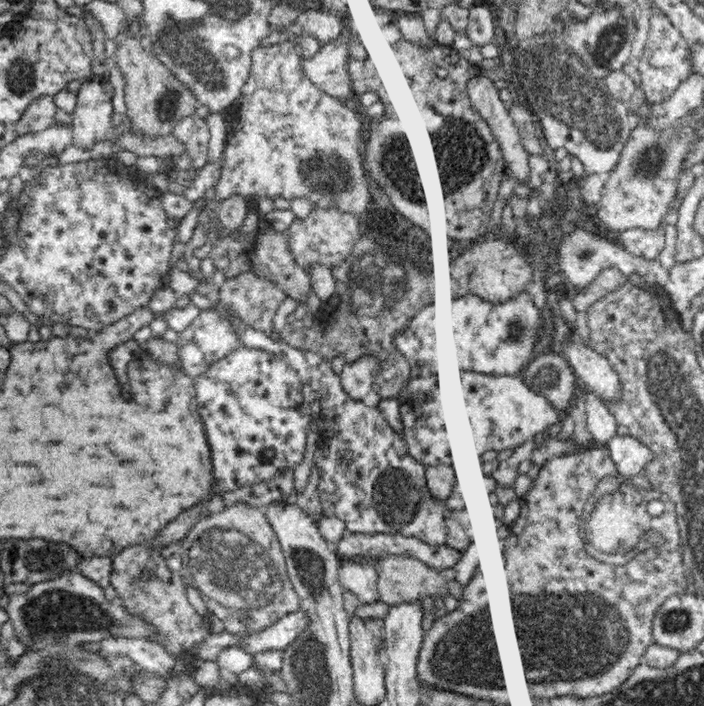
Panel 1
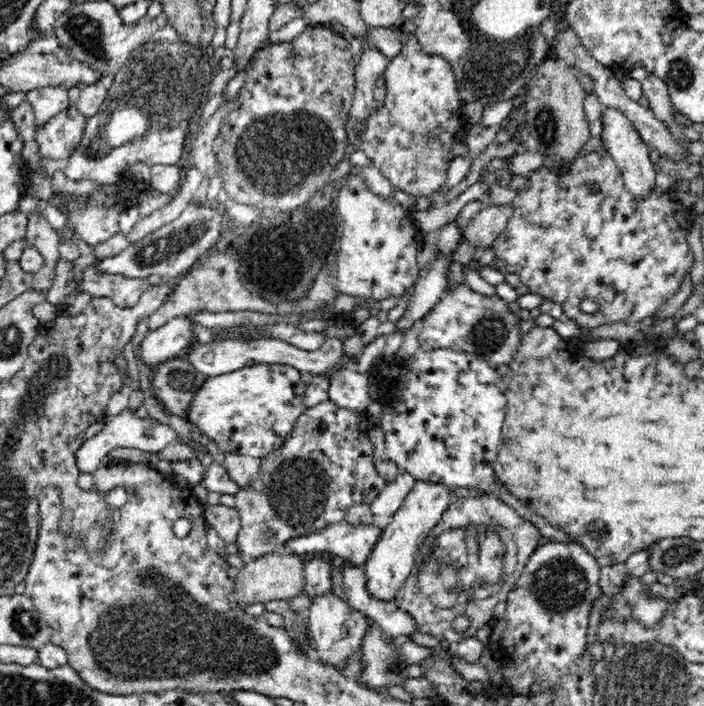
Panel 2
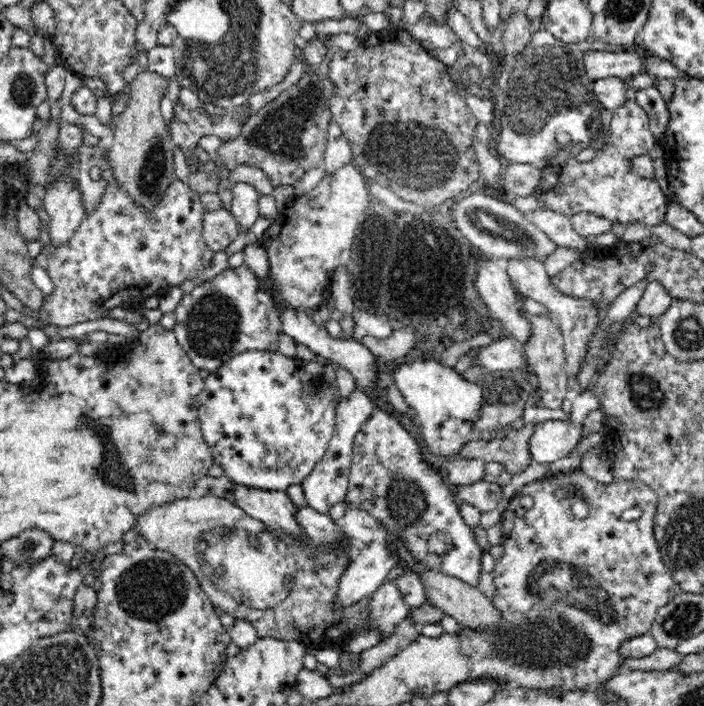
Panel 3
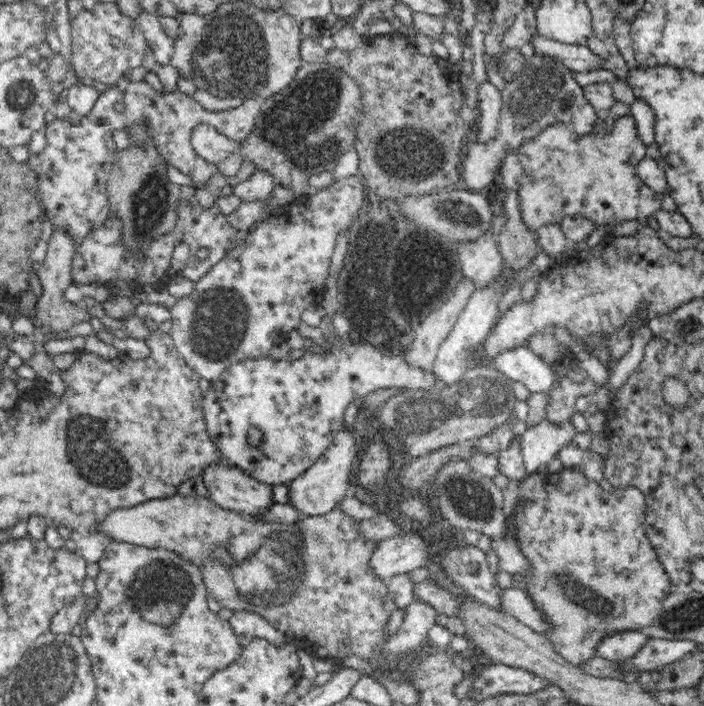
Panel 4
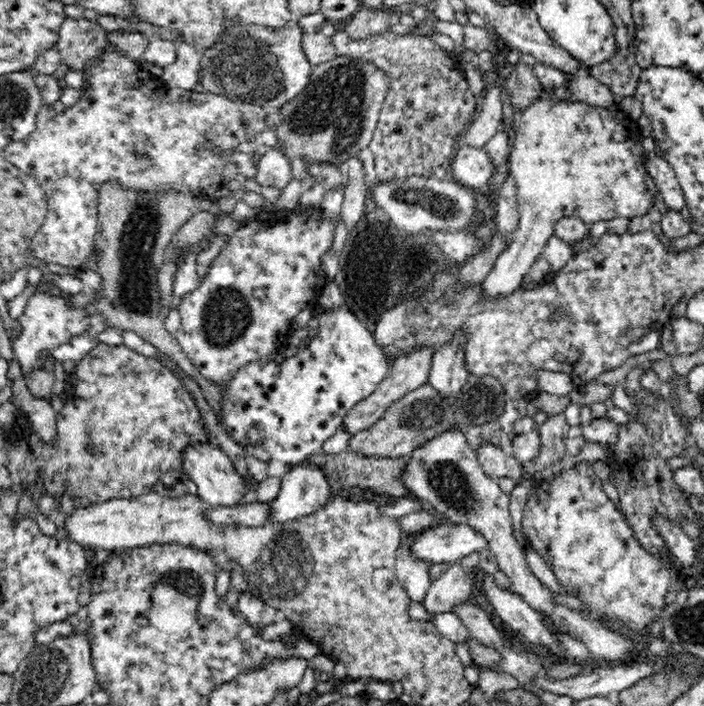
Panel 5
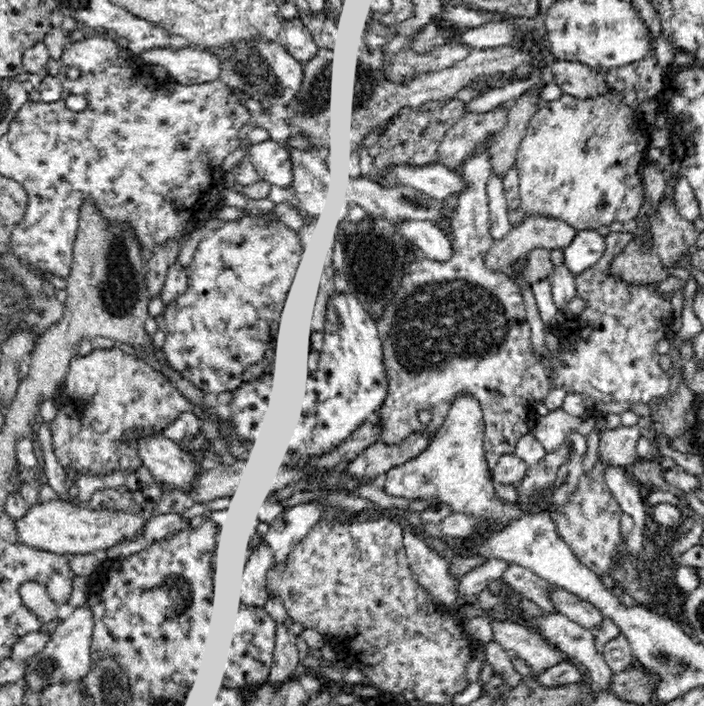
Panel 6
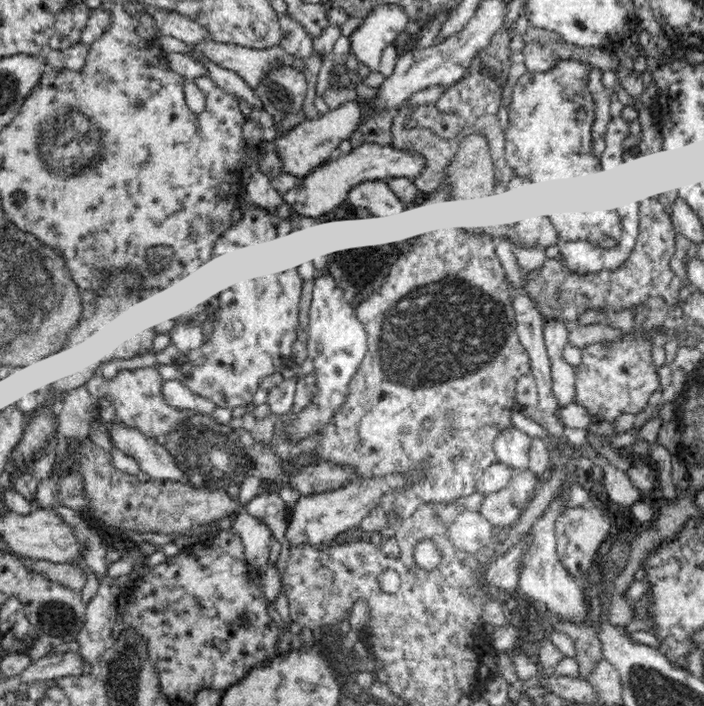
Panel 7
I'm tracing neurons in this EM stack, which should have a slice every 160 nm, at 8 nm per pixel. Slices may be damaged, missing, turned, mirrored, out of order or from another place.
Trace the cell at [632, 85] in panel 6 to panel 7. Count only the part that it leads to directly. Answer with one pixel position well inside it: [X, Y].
[601, 97]

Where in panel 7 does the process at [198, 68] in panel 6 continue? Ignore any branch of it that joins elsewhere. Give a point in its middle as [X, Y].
[253, 66]

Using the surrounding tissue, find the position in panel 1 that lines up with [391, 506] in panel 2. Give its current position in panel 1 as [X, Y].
[310, 512]

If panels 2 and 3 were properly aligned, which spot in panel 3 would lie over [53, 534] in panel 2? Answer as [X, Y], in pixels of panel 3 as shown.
[647, 535]

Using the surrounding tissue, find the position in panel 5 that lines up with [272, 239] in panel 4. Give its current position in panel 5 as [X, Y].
[278, 237]

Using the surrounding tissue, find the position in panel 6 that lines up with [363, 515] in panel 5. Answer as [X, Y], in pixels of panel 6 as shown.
[376, 523]

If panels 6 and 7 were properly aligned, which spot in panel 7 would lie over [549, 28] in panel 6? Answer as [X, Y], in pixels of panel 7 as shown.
[522, 7]

